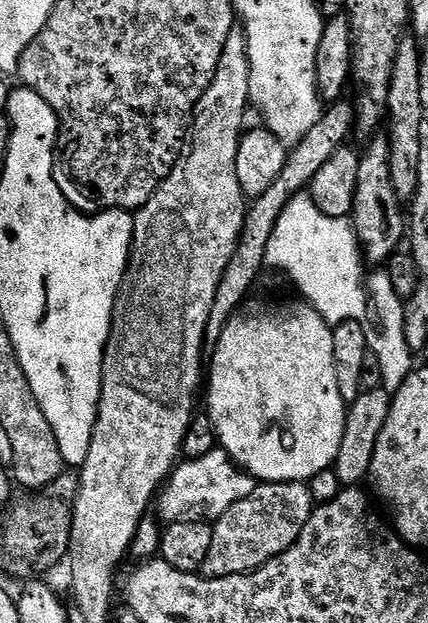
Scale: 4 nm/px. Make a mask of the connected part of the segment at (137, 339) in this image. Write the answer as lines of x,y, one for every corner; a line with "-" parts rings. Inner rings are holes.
235,29
227,37
227,45
223,45
223,57
219,57
219,69
215,69
215,77
211,81
211,85
207,89
207,93
203,93
203,97
199,102
197,102
197,110
195,112
195,118
191,123
191,138
187,143
187,150
182,154
181,158
177,160
177,164
171,169
171,173
165,178
159,185
159,189
151,197
151,201
147,201
147,205
137,208
135,214
133,215
133,248
129,250
129,267
125,271
125,276
121,282
121,288
117,294
117,300
115,301
115,309
113,310
113,324
109,330
109,340
105,346
105,356
103,357
103,373
101,374
101,400
97,406
97,420
95,421
95,429
93,430
93,436
91,437
91,449
87,449
87,461
79,469
79,478
81,484
79,485
79,493
77,494
77,500
73,506
73,542
71,544
71,563
73,559
73,591
77,594
76,602
81,605
85,605
88,599
101,599
104,595
109,595
113,591
113,573
116,571
117,566
120,565
124,559
127,559
129,555
129,546
131,541
135,537
135,529
139,529
141,520
146,518
147,512
145,511
154,502
155,496
162,490
163,484
168,480
175,464
178,462
179,456
182,454
181,446
185,440
185,434
189,432
189,426
193,424
195,418
195,410
193,411
193,406
197,403
197,390
202,390
203,387
203,363
201,367
201,355
205,351
205,330
207,329
207,317
211,317
211,305
215,305
215,293
219,290
219,281
223,281
223,273
227,273
227,265
231,265
231,257
235,253
235,249
239,245
239,237
243,233
243,225
245,224
245,212
247,210
247,200
243,189
239,185
239,173
237,172
237,154
239,153
239,145
241,144
241,137
243,134
243,128
246,126
245,123
245,110
250,110
251,100
249,98
249,86
251,85
251,65
249,64
249,54
247,53
247,41
245,40
245,32
241,29

